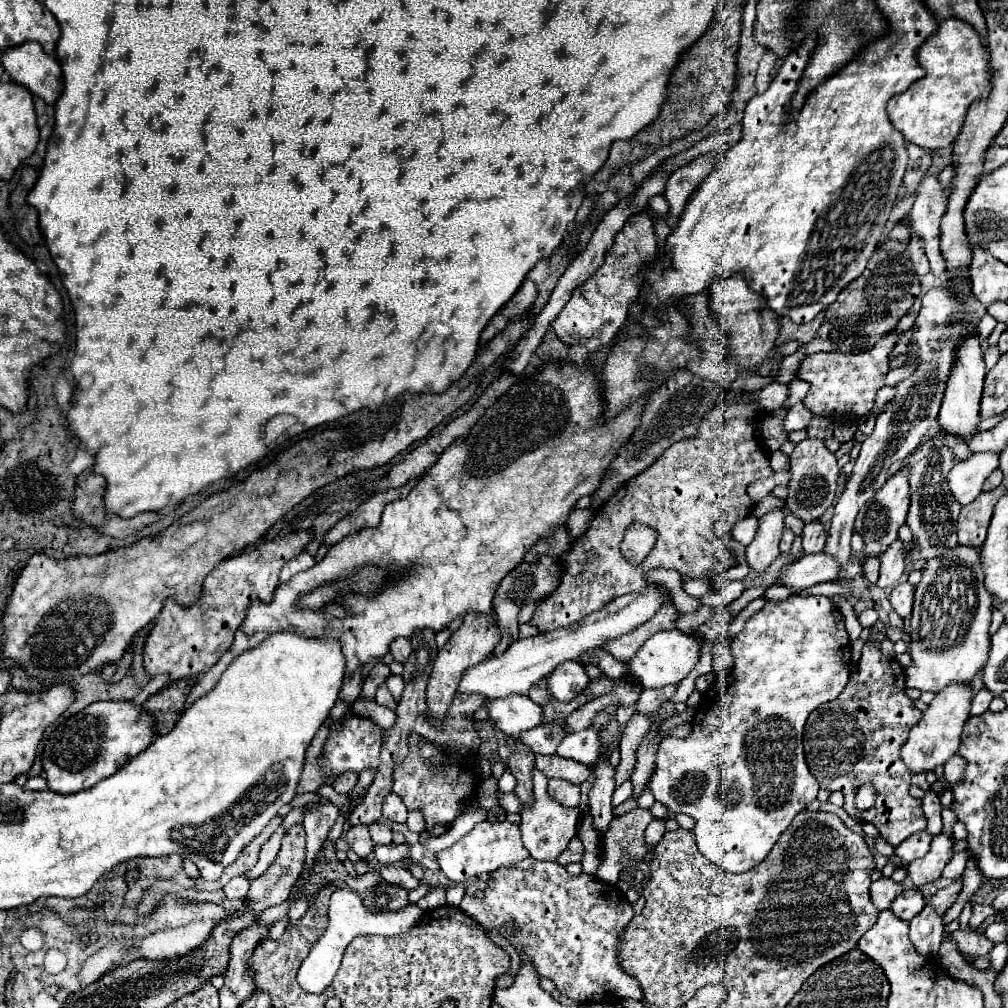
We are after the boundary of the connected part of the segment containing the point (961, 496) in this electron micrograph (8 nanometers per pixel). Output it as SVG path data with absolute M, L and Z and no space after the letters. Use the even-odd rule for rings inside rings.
M975 453L949 471L949 489L959 505L969 505L981 493L983 481L999 467L999 453Z

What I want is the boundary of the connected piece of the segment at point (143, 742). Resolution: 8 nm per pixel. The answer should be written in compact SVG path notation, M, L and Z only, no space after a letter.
M99 701L71 715L49 735L43 747L43 773L47 787L61 795L71 795L93 787L115 775L133 757L151 745L155 723L141 713L139 705L129 701Z

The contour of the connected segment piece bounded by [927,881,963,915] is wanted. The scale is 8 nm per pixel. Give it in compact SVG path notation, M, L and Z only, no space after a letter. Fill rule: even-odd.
M953 881L949 887L939 889L931 899L927 899L927 905L931 905L937 911L937 915L943 915L955 903L957 893L961 891L961 885L963 885L961 881Z

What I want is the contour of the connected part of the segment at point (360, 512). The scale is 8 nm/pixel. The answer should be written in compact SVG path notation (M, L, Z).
M415 479L409 481L405 487L399 487L397 491L387 491L387 493L381 493L381 495L373 495L369 497L367 501L363 501L357 511L349 513L347 517L343 517L333 529L329 529L323 537L323 543L327 547L343 541L347 535L353 535L365 527L377 527L379 525L379 519L381 519L381 511L383 507L389 503L389 501L395 501L395 499L401 499L409 493L409 489L415 485Z

